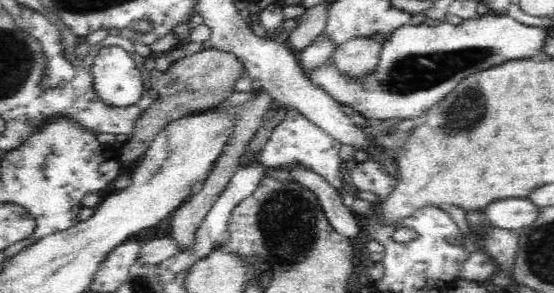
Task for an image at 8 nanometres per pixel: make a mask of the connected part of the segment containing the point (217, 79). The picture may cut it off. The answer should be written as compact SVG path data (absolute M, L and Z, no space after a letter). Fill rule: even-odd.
M215 49L202 50L192 56L186 56L186 58L174 62L167 72L154 73L149 84L156 100L137 119L134 134L121 148L121 163L130 164L136 158L143 156L144 150L148 150L154 137L165 130L171 121L186 117L191 113L209 112L210 109L217 109L235 92L234 84L244 73L245 67L236 55L231 54L230 51Z

